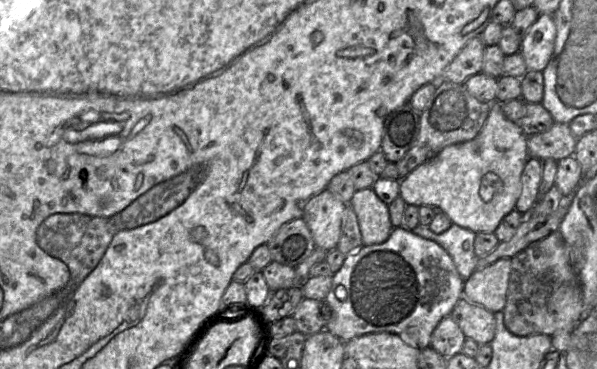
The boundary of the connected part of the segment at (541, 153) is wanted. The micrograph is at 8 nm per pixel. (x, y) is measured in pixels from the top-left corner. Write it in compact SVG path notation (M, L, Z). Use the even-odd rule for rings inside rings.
M554 122L548 131L528 136L528 152L540 160L560 161L574 156L577 139L568 124Z

